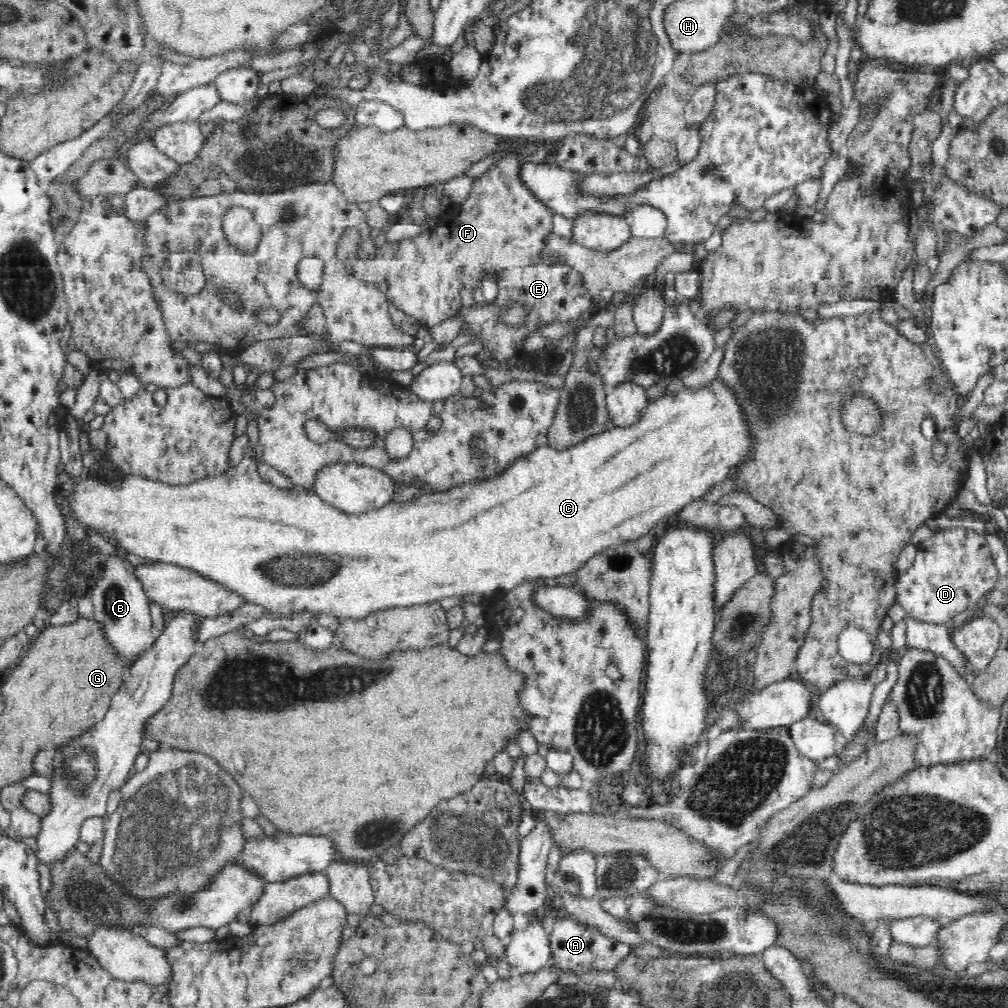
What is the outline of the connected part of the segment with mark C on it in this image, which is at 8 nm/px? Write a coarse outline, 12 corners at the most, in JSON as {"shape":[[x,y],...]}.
{"shape":[[734,388],[354,514],[260,477],[82,477],[66,531],[266,615],[575,574],[733,479]]}

